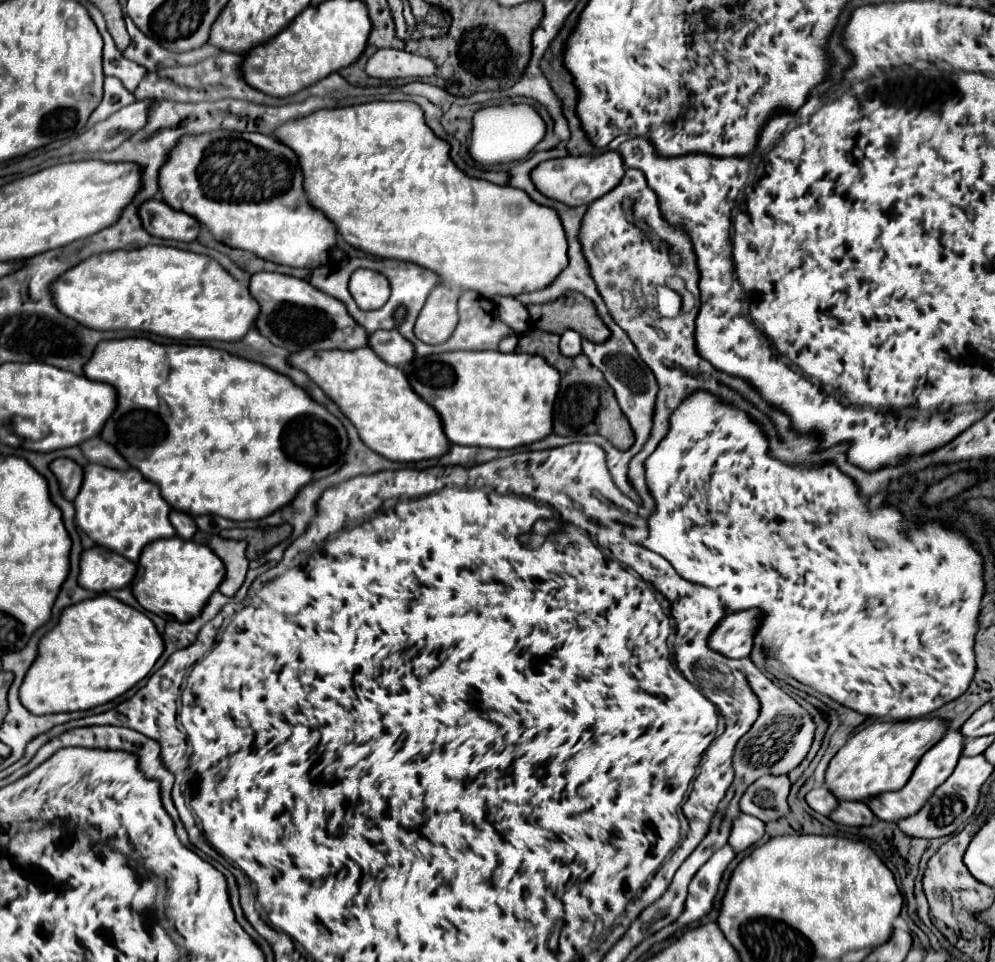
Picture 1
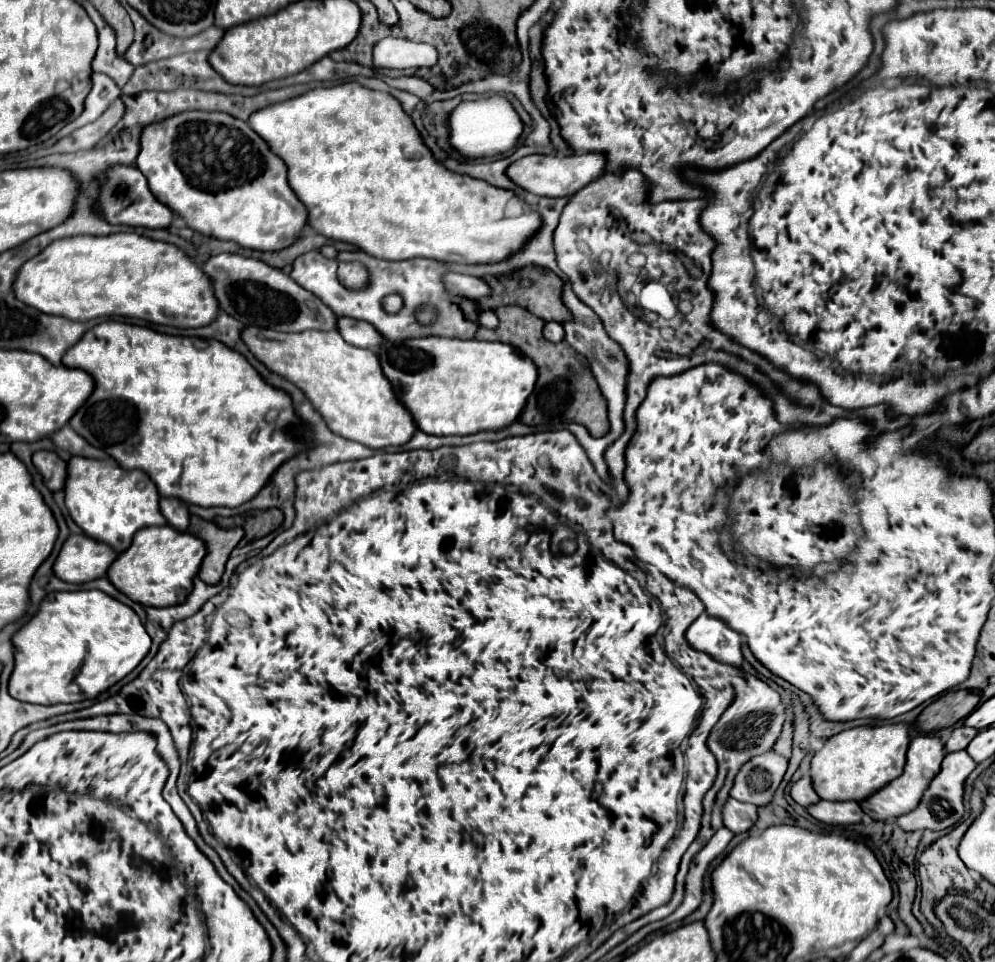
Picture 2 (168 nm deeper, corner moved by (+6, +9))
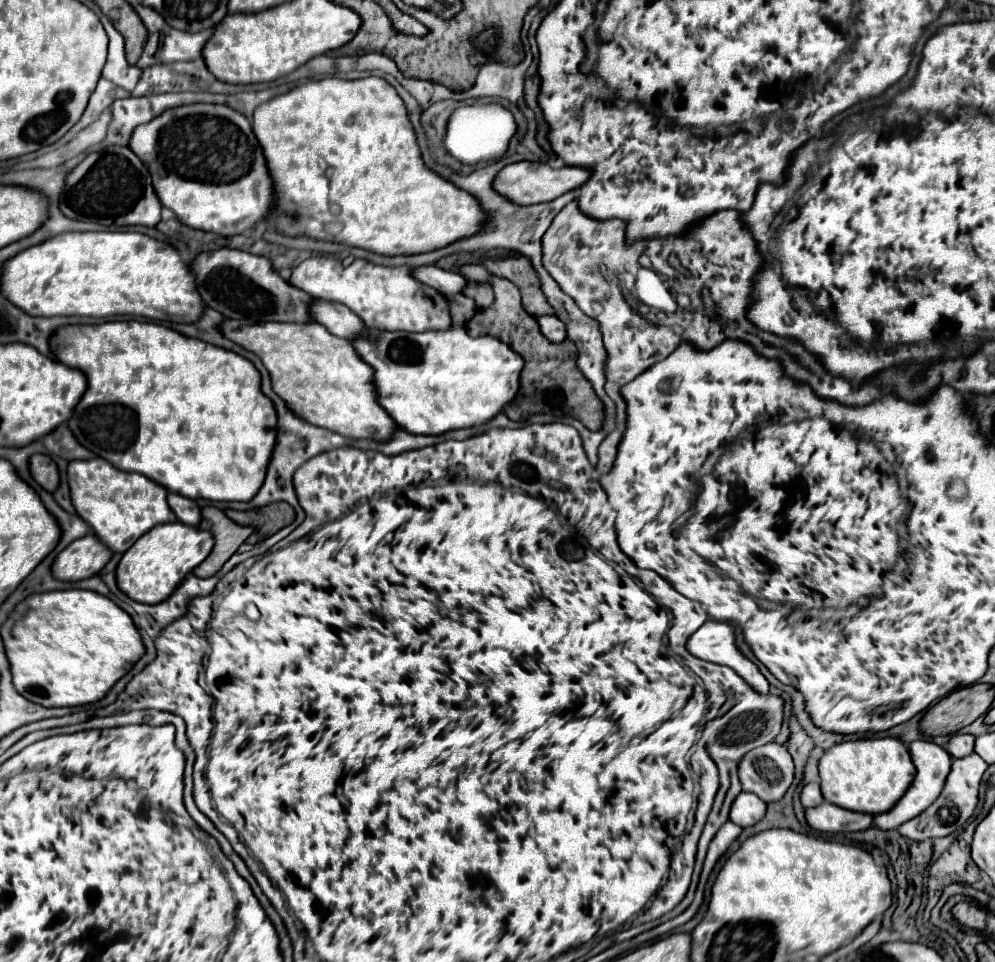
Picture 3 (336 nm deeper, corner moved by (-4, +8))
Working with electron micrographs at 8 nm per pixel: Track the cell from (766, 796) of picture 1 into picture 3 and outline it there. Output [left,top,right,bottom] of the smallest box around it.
[739,742,795,802]

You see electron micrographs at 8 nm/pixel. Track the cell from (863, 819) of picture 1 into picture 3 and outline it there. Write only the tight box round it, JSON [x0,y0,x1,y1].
[805,802,873,832]

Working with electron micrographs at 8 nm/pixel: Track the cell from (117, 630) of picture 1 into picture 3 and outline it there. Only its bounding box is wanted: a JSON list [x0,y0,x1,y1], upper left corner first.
[1,590,145,708]

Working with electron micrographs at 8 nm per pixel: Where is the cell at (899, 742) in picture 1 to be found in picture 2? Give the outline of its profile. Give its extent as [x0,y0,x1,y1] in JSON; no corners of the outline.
[811,725,909,801]

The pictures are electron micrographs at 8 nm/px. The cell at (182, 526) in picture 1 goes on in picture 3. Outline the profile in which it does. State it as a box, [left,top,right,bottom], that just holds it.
[167,492,201,526]

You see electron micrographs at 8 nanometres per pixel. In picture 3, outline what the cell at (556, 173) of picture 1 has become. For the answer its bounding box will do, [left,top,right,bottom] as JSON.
[493,162,591,204]

